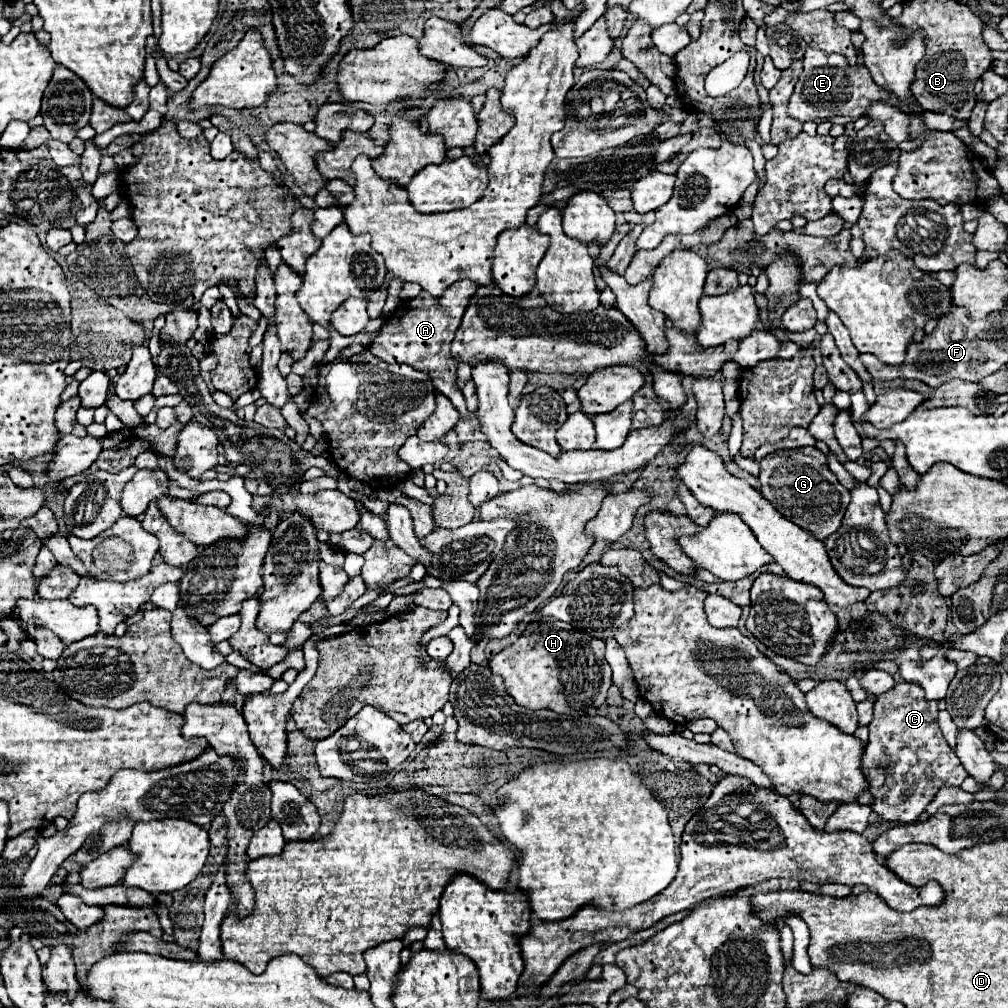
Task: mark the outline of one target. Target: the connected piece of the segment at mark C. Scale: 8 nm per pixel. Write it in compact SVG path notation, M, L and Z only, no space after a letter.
M902 680L894 684L894 688L886 692L886 696L878 696L874 704L874 718L868 724L868 728L870 728L870 738L862 756L862 768L870 780L870 792L874 796L872 808L884 820L904 822L904 824L916 822L918 816L926 810L930 800L936 796L936 792L944 784L960 786L964 778L968 776L962 762L958 760L954 750L948 746L944 734L938 728L938 702L928 702L918 684Z

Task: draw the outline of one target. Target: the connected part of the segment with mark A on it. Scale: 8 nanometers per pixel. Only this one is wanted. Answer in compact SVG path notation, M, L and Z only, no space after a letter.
M458 280L450 288L444 290L442 296L434 298L428 292L420 292L414 300L404 300L398 304L398 308L388 316L384 322L380 334L376 340L368 346L368 350L378 356L380 360L394 364L410 364L412 368L426 372L432 378L432 384L436 386L438 392L442 392L454 408L458 406L458 412L462 418L468 418L470 412L466 410L466 400L462 396L456 396L458 386L456 386L456 370L458 370L458 360L450 352L450 344L454 340L454 332L460 324L462 312L466 310L466 304L474 292L474 282L470 280Z

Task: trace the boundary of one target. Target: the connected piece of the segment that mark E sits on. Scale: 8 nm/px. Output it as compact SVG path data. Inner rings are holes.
M808 48L802 62L804 62L804 72L796 82L794 92L790 96L790 104L788 104L788 114L800 122L808 122L808 120L820 122L820 120L844 118L844 122L840 124L846 124L848 120L856 120L864 116L866 106L872 100L884 100L884 102L894 104L894 96L890 96L888 92L882 92L882 88L874 84L870 72L866 72L866 68L862 66L860 56L858 56L856 70L850 70L846 60L842 60L842 56L826 54L816 48Z

